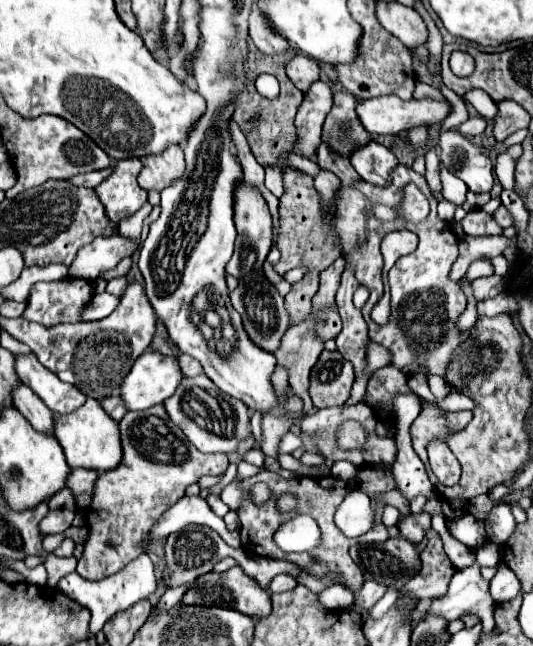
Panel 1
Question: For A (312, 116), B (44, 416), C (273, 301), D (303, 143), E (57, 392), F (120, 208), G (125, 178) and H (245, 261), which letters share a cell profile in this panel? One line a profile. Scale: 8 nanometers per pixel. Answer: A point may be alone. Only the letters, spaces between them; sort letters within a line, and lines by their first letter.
A D
B
C H
E
F G

